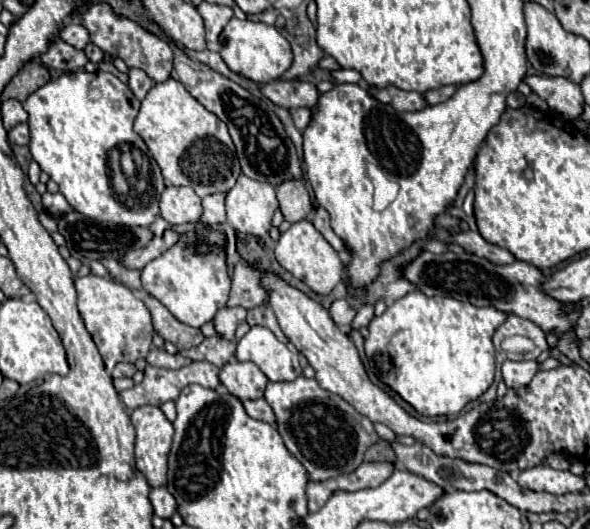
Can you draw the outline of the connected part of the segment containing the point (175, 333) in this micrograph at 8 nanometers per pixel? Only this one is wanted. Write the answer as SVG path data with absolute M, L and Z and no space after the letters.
M143 295L143 301L145 301L145 305L147 305L149 311L151 311L155 331L157 331L163 339L175 343L177 349L197 347L197 345L205 339L199 329L193 329L193 327L187 327L187 325L179 323L155 297Z

